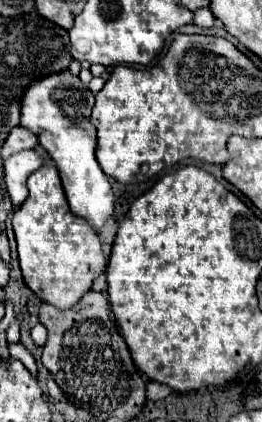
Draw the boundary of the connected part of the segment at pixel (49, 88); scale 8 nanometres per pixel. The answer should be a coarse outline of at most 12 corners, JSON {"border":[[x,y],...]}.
{"border":[[66,69],[26,87],[20,125],[56,161],[72,213],[114,213],[92,91]]}

